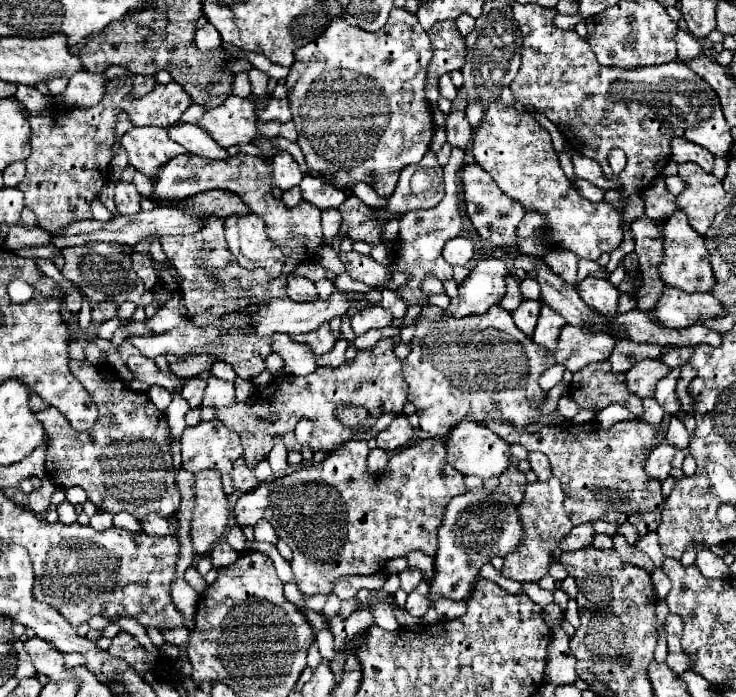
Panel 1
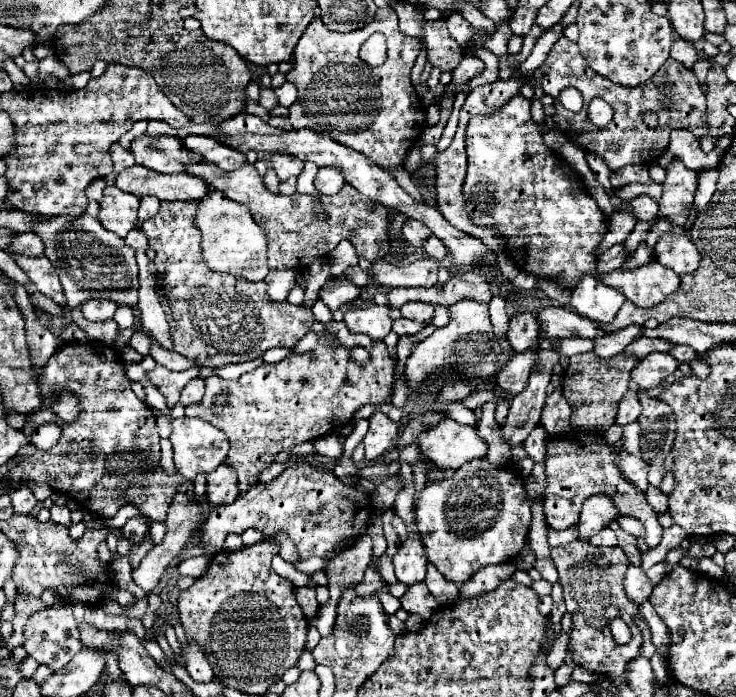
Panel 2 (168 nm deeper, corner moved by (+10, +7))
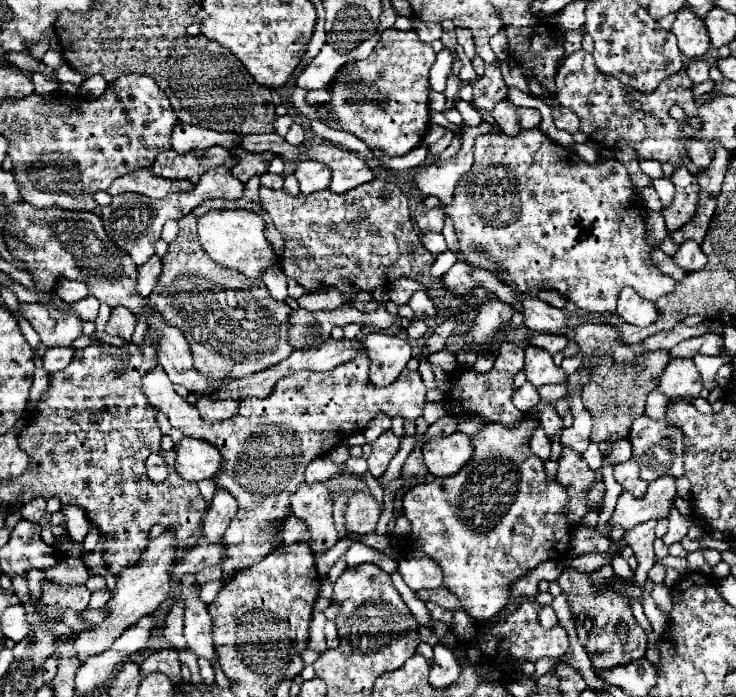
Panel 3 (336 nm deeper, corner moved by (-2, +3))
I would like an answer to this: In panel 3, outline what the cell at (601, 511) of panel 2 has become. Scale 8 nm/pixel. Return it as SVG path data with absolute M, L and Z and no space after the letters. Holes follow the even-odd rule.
M662 475L656 481L648 483L648 491L644 499L632 497L632 493L624 491L616 505L616 513L608 527L622 527L632 529L638 523L648 519L662 519L670 517L670 509L676 501L676 479L672 475Z

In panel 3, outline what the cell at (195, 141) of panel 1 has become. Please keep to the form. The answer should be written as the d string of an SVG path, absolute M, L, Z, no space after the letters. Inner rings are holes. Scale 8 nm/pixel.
M238 151L238 163L234 165L232 173L234 177L238 177L240 181L248 181L254 175L262 175L268 171L270 161L274 159L274 153L250 153L250 151Z

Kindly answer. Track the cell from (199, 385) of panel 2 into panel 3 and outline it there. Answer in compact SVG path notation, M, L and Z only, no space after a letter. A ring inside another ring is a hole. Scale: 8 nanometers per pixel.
M198 397L196 409L200 411L200 417L208 423L230 419L238 413L238 397L234 399L214 399L214 397Z

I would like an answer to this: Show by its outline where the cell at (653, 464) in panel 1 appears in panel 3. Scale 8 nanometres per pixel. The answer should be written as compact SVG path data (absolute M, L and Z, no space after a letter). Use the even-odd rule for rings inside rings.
M630 459L630 461L626 461L626 463L620 463L620 465L614 467L614 477L616 477L616 481L618 481L626 491L630 491L636 499L642 499L642 497L646 495L648 483L642 481L642 479L638 477L638 473L640 473L640 465L638 465L634 459Z

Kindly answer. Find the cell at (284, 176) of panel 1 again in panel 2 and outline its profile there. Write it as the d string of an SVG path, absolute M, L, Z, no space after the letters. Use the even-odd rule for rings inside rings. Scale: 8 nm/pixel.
M272 153L270 165L280 177L280 181L286 181L288 177L298 177L304 167L304 163L298 157L292 157L288 153Z

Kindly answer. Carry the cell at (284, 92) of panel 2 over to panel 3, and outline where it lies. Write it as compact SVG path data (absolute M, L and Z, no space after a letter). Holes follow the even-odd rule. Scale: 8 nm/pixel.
M320 89L320 90L308 90L308 97L306 97L310 103L318 103L323 104L330 102L331 92L328 89Z

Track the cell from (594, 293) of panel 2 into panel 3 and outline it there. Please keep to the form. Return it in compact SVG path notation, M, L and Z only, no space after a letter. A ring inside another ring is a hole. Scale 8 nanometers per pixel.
M632 287L622 289L616 309L618 309L616 313L626 323L632 323L632 325L638 325L638 327L648 327L650 323L658 321L658 317L660 317L656 303L642 299Z

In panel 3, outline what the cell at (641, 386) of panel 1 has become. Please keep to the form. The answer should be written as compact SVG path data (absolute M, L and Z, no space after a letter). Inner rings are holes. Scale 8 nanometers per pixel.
M672 359L662 373L658 389L668 397L700 397L702 381L692 359Z

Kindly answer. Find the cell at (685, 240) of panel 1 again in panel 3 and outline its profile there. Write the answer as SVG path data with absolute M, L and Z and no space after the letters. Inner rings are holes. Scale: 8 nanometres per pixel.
M684 241L678 249L678 253L674 255L674 261L676 261L676 265L680 265L686 271L700 271L700 269L704 269L708 259L696 241Z

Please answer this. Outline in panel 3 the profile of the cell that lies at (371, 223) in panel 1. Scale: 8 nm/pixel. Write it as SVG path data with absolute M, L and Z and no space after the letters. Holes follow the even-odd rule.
M374 179L348 193L324 189L314 195L290 195L284 189L274 191L260 187L260 199L284 237L284 275L296 279L298 285L310 293L336 287L344 295L344 303L348 303L358 295L346 293L348 289L372 293L400 277L408 277L428 289L428 297L446 317L458 317L468 309L468 303L460 295L448 291L442 279L432 279L430 267L436 257L422 249L420 235L416 235L410 223L408 199L396 183Z

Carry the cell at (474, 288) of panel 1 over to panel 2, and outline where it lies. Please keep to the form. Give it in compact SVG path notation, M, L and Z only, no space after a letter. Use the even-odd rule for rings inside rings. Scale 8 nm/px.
M408 301L400 307L400 311L402 311L402 317L406 317L406 319L430 323L434 319L436 305L434 303L424 303L424 301Z

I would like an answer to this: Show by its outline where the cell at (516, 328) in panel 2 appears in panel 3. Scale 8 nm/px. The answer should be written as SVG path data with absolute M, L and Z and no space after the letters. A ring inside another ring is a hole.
M532 345L526 347L524 373L526 373L526 379L536 387L542 387L542 385L548 385L548 383L566 381L566 373L562 371L562 367L558 367L552 361L552 355L548 351L536 349Z

